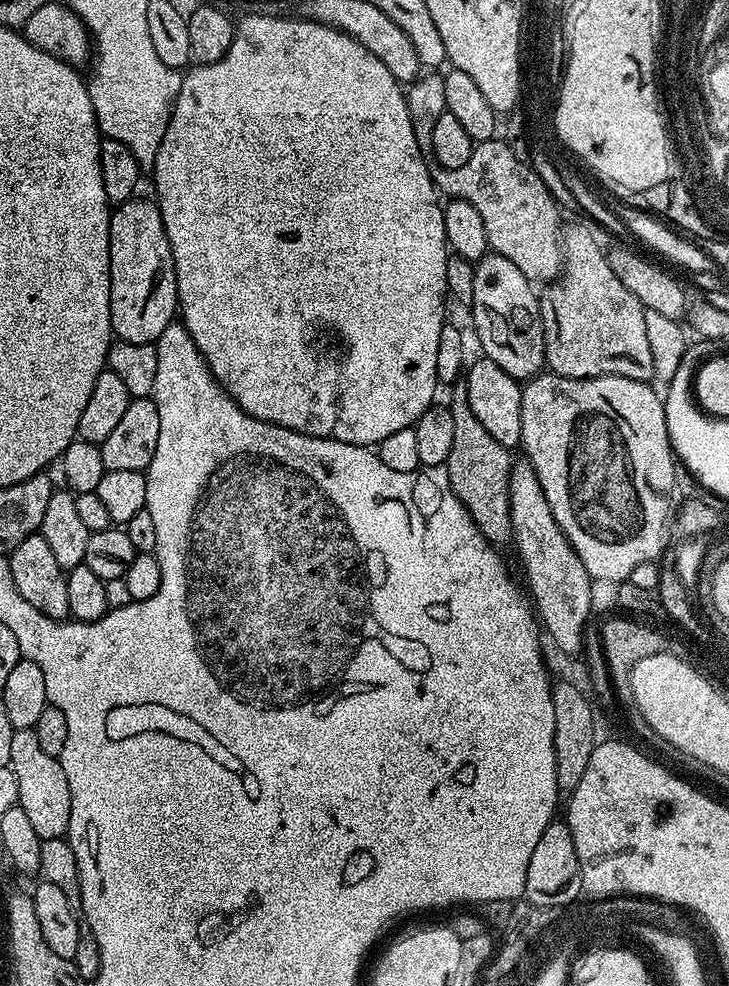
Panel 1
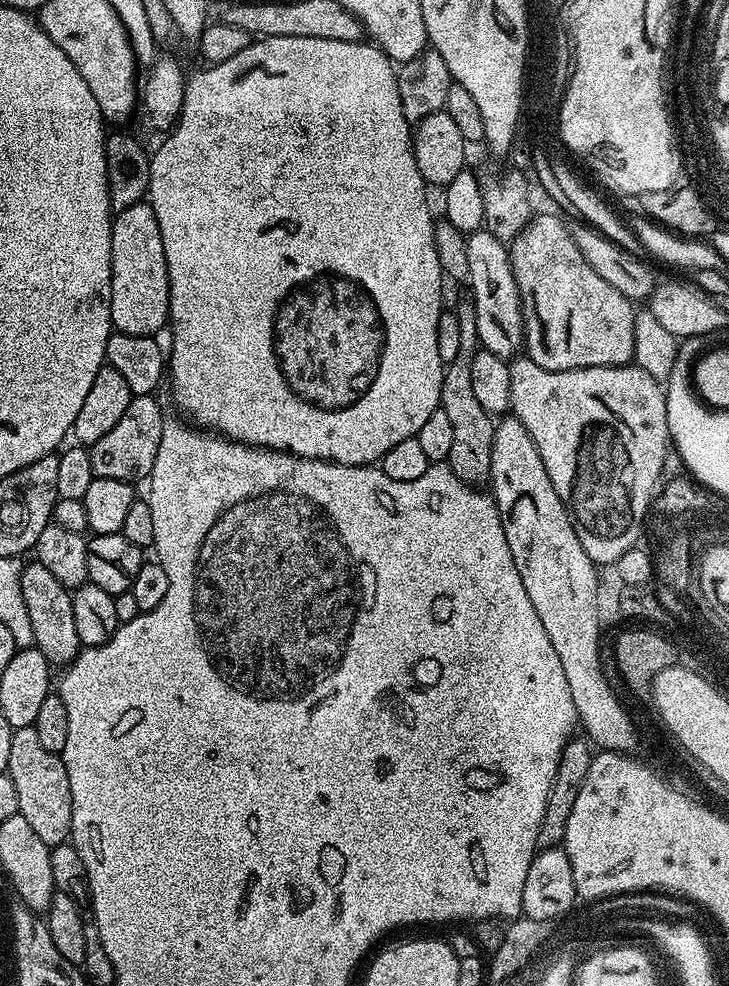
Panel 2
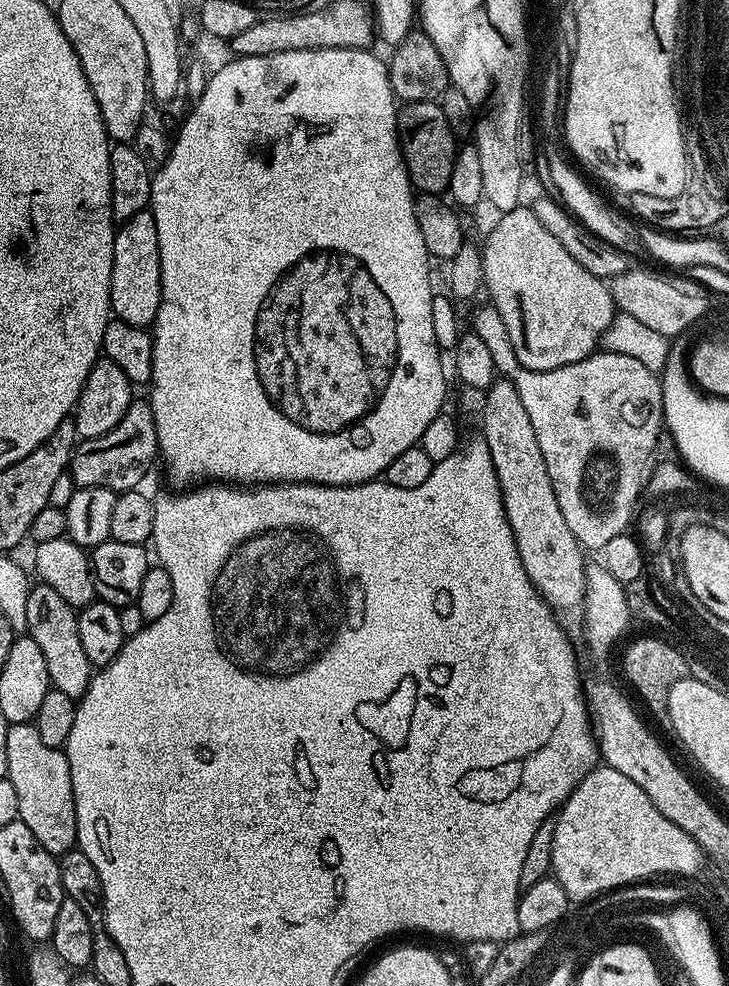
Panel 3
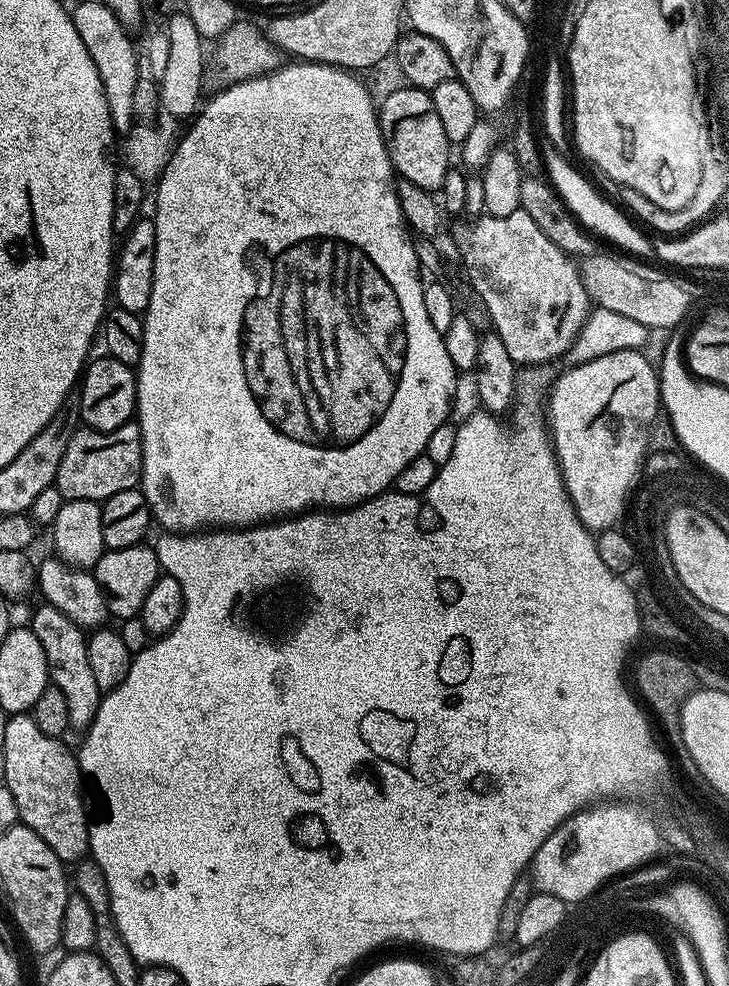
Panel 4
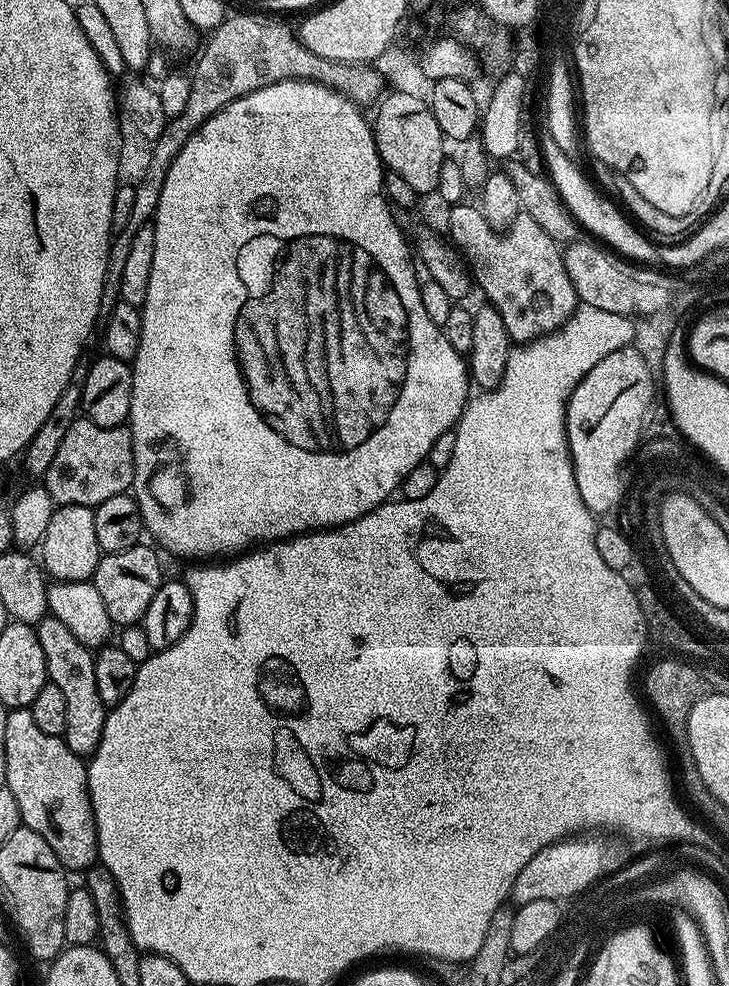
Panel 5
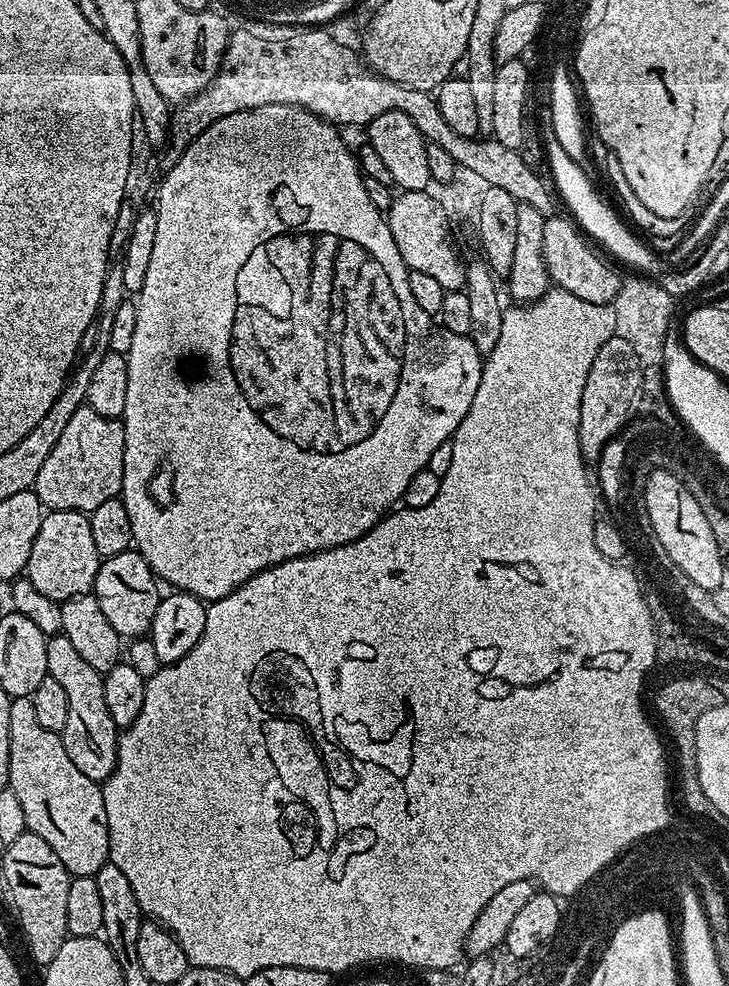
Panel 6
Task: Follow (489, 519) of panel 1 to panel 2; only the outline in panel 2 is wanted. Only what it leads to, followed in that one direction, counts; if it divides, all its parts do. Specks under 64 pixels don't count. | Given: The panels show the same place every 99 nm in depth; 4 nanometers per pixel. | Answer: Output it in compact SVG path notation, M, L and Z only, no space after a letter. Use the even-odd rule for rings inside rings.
M464 296L464 299L454 306L454 311L458 318L460 345L457 357L444 366L442 390L440 391L440 409L445 412L450 423L454 425L452 445L450 445L450 454L446 463L448 469L461 482L480 486L480 483L485 483L488 480L490 474L490 450L494 446L496 424L493 413L482 410L482 406L478 403L471 379L471 363L480 344L477 336L474 301L471 297Z

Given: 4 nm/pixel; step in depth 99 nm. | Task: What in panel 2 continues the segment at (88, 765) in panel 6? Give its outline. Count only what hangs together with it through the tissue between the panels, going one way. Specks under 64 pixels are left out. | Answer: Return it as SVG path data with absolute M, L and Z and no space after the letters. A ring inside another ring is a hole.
M38 562L25 563L20 569L20 589L22 602L26 602L26 614L30 614L32 642L45 658L56 666L71 662L81 650L78 629L74 626L74 602L72 592L46 566Z

